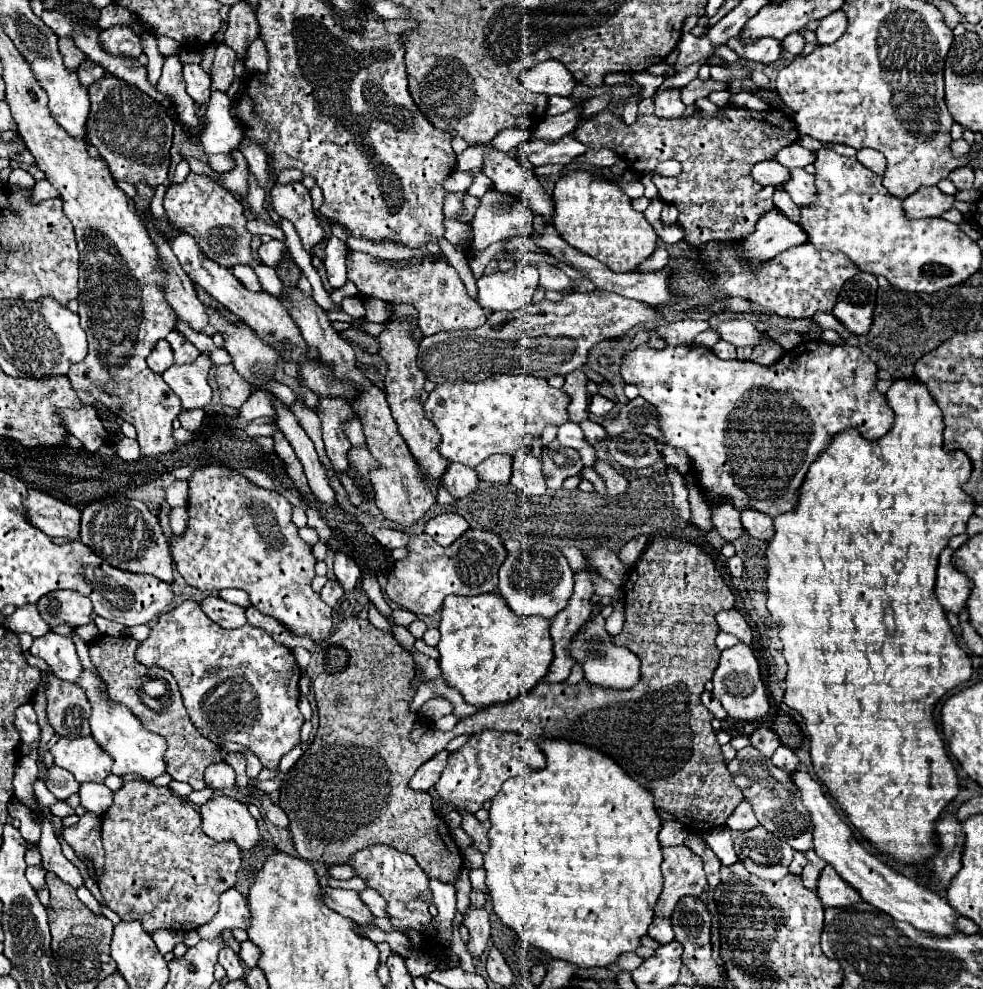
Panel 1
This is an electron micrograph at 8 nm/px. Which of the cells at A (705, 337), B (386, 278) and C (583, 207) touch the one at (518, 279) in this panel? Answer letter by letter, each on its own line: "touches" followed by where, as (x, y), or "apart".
A: apart
B: touches (481, 307)
C: apart

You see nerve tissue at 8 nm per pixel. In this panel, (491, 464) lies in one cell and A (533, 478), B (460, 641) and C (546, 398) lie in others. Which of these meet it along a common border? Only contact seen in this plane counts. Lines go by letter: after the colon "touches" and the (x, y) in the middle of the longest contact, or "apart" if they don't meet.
A: touches (511, 469)
B: apart
C: touches (493, 454)

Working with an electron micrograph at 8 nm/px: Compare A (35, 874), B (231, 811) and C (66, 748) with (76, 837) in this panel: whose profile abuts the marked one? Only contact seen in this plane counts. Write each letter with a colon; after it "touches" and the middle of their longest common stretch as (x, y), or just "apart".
A: apart
B: apart
C: apart

